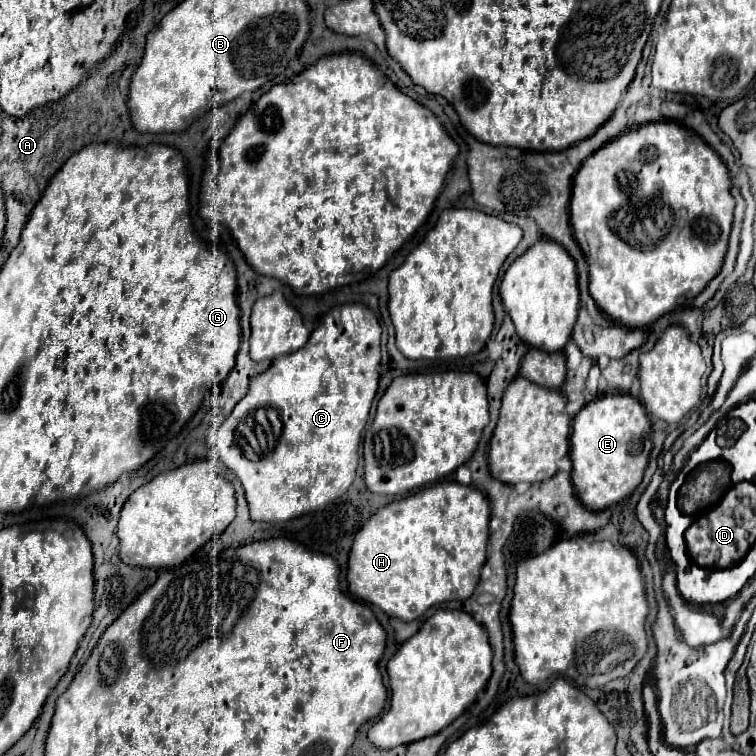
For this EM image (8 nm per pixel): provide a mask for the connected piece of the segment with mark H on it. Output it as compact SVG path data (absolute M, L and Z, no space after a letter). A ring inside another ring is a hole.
M455 480L435 482L379 508L355 534L347 568L349 590L403 622L421 618L439 602L469 598L485 564L489 518L491 506L483 492Z

